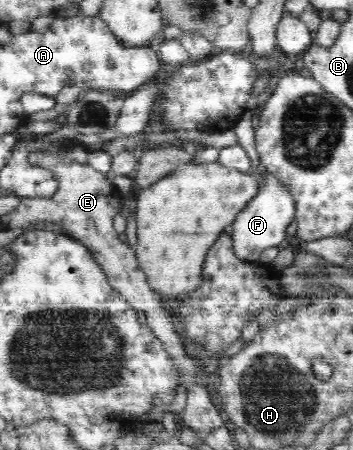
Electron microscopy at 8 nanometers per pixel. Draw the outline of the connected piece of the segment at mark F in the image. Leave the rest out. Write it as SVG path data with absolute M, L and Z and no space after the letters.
M254 172L251 173L259 184L259 191L237 214L229 230L237 259L247 262L258 261L263 250L278 246L285 239L286 229L294 220L296 212L295 200L274 175L265 173L261 179L258 179Z

